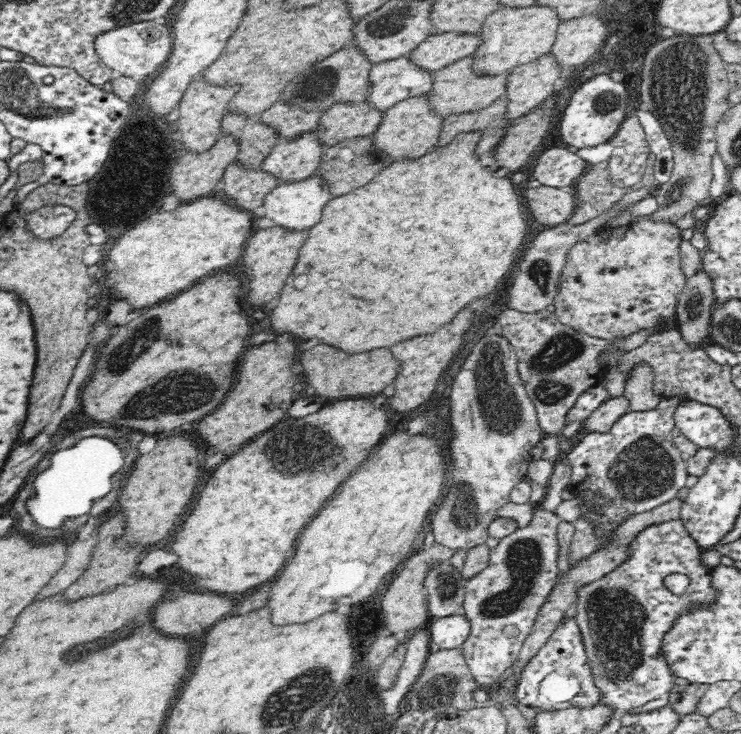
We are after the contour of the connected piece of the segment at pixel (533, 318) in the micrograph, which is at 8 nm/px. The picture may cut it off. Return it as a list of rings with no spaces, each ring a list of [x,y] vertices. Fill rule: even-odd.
[[[508,308],[500,314],[499,323],[503,330],[502,336],[516,351],[520,376],[538,409],[540,427],[547,436],[562,431],[568,412],[576,406],[578,398],[602,384],[612,356],[634,352],[644,346],[648,338],[645,332],[636,332],[621,339],[596,338],[582,329],[562,323],[555,313],[548,310],[524,314]]]

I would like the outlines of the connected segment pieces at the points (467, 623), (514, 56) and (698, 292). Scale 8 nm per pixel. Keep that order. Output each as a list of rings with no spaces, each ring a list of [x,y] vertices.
[[[453,614],[430,622],[432,633],[432,653],[441,648],[456,648],[461,646],[472,632],[472,621],[465,614]]]
[[[538,2],[527,7],[502,5],[484,20],[481,31],[484,40],[480,48],[474,52],[474,68],[477,68],[478,72],[495,75],[528,64],[546,53],[552,53],[562,21],[558,15],[558,8],[554,5],[543,5]]]
[[[701,269],[685,279],[678,296],[677,331],[688,343],[699,348],[700,342],[710,335],[711,319],[716,310],[716,277]]]

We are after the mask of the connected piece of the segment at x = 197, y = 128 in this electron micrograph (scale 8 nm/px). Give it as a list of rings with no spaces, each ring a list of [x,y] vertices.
[[[204,72],[199,73],[188,85],[179,104],[180,131],[182,132],[181,145],[183,150],[203,151],[216,144],[224,134],[222,120],[230,109],[230,102],[234,100],[242,84],[216,84],[206,79]]]

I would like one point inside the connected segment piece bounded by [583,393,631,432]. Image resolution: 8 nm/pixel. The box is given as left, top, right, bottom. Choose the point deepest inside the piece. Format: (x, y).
(612, 409)

